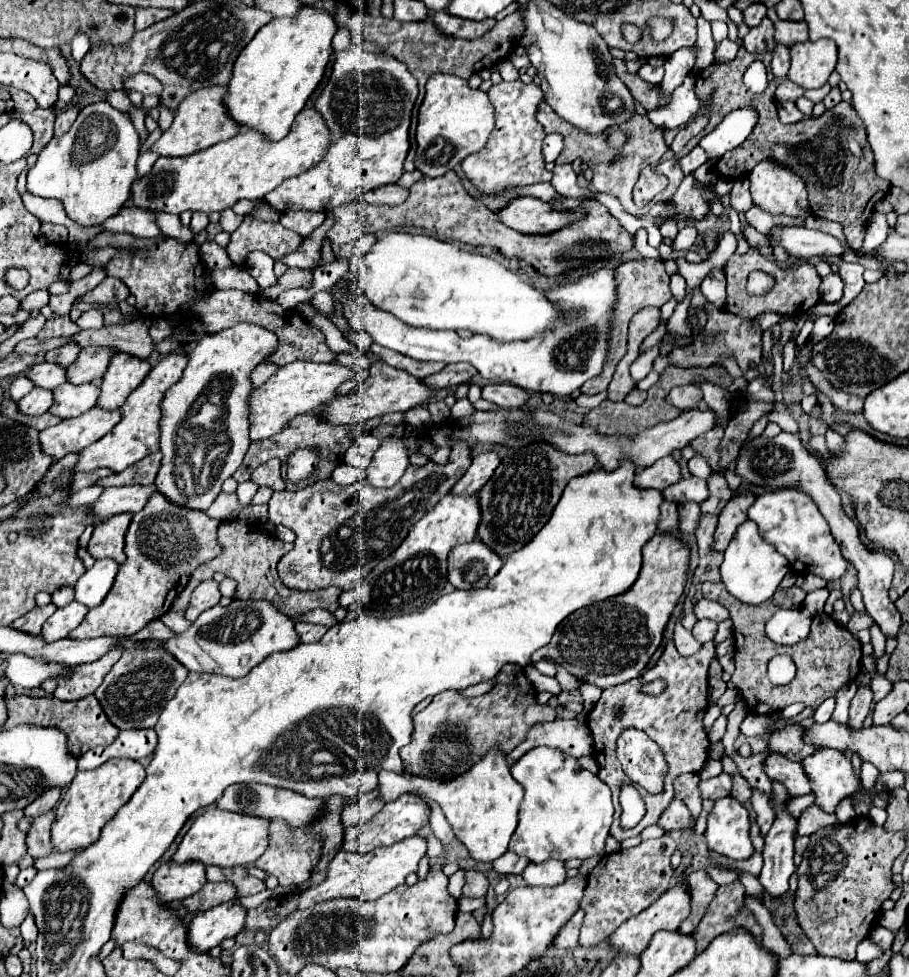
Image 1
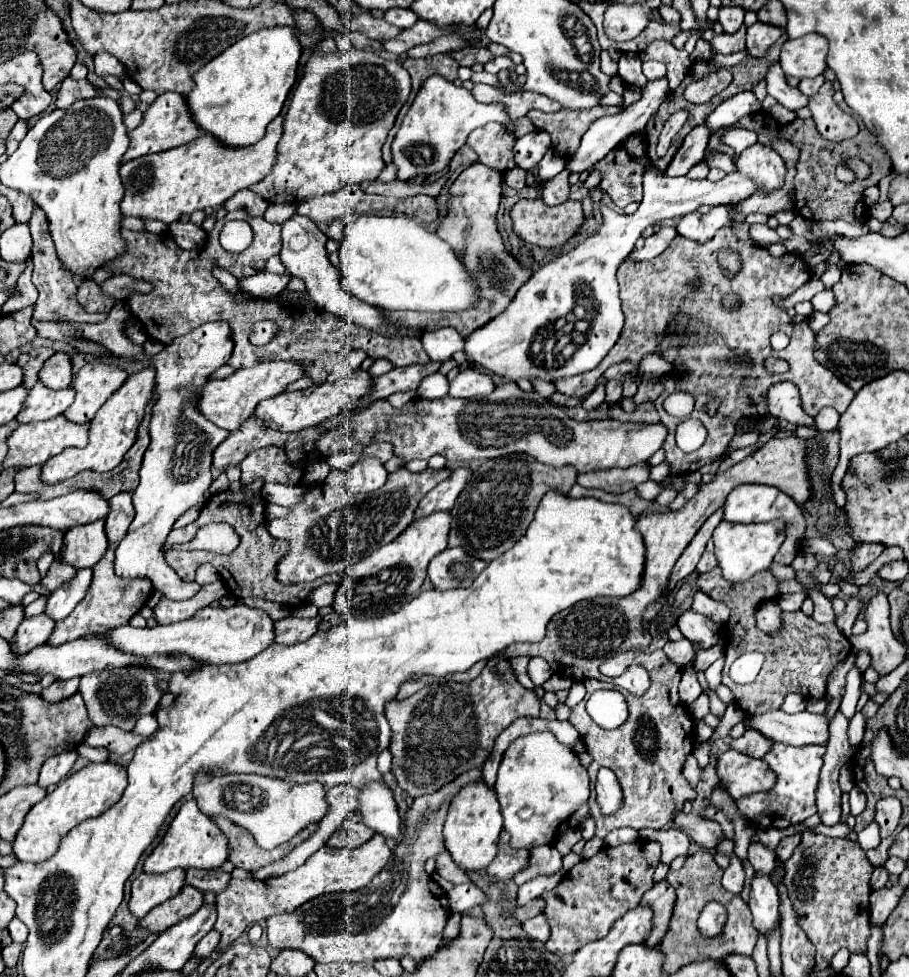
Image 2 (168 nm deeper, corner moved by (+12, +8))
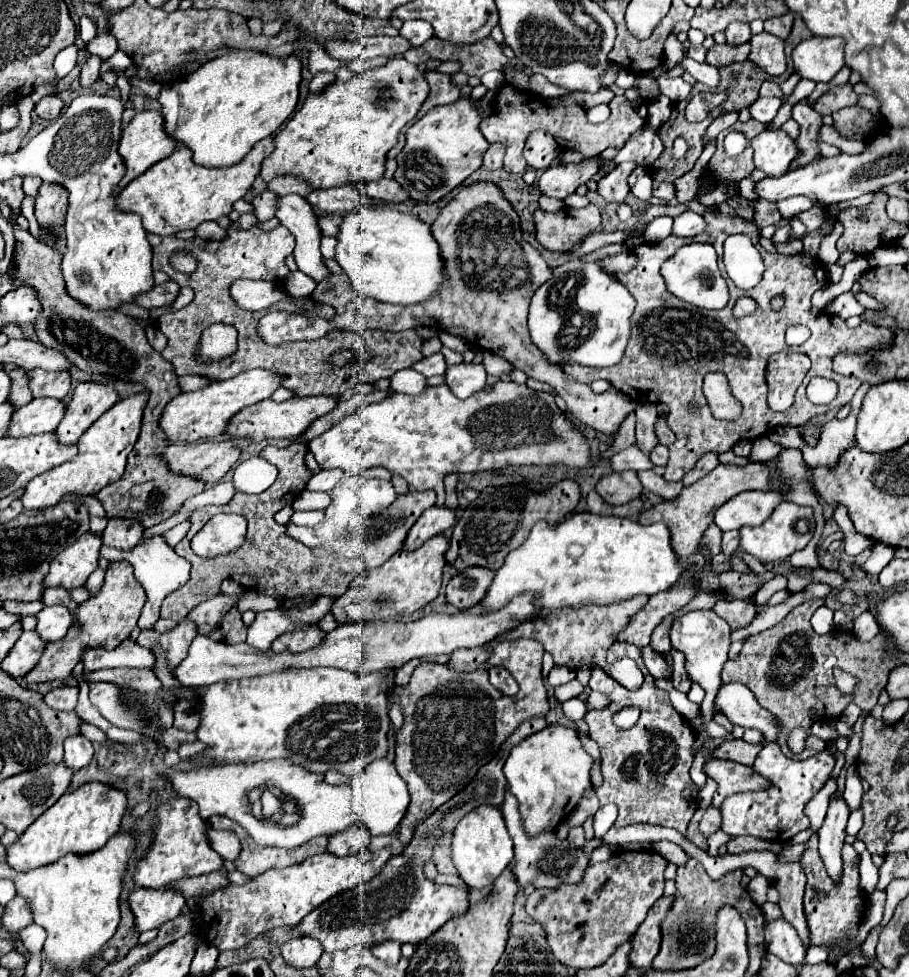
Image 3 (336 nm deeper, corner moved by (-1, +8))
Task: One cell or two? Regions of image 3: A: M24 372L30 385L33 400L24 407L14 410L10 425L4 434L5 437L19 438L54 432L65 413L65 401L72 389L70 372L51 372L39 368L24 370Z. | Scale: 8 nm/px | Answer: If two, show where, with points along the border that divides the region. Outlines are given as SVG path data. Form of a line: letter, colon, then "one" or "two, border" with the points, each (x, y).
A: two, border (33, 399), (41, 396), (50, 396), (64, 401)

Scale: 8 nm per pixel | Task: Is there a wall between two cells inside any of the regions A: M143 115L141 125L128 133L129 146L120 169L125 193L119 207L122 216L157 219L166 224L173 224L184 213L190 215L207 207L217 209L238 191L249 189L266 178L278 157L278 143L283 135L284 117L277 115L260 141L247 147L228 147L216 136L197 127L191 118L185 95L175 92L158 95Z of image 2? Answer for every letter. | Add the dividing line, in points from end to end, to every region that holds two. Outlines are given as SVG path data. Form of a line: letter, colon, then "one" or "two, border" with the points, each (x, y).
A: two, border (205, 133), (184, 144), (167, 150), (138, 156), (123, 163)

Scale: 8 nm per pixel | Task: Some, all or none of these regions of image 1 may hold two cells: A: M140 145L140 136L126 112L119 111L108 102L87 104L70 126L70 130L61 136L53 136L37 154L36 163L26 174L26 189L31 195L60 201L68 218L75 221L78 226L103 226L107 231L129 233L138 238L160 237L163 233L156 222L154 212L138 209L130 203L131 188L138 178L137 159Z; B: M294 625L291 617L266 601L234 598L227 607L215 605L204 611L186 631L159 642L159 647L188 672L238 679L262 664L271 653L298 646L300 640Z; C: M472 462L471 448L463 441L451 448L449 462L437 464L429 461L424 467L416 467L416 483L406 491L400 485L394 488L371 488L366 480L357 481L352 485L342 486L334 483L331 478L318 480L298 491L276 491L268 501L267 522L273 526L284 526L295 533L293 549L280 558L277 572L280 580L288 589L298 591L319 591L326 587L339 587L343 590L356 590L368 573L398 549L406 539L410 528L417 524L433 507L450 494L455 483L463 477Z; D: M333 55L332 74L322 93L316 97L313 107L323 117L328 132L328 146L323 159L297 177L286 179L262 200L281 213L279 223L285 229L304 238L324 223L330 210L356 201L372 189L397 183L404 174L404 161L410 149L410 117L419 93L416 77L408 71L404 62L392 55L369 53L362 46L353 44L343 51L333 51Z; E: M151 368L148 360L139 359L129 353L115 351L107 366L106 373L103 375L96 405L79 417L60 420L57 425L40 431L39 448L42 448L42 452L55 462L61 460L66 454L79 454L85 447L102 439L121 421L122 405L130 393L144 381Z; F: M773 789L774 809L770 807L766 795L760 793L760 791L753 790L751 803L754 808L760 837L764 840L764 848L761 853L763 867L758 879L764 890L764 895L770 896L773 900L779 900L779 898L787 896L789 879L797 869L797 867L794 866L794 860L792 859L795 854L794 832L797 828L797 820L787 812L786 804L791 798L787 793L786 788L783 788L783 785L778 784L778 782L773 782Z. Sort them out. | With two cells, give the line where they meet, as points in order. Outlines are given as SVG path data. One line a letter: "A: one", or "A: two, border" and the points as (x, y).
A: two, border (129, 203), (124, 205), (103, 225)
B: one
C: one
D: two, border (281, 214), (284, 211), (299, 209), (321, 211), (326, 214)
E: two, border (94, 406), (103, 408), (106, 411), (120, 410)
F: two, border (774, 809), (773, 822), (764, 839)

